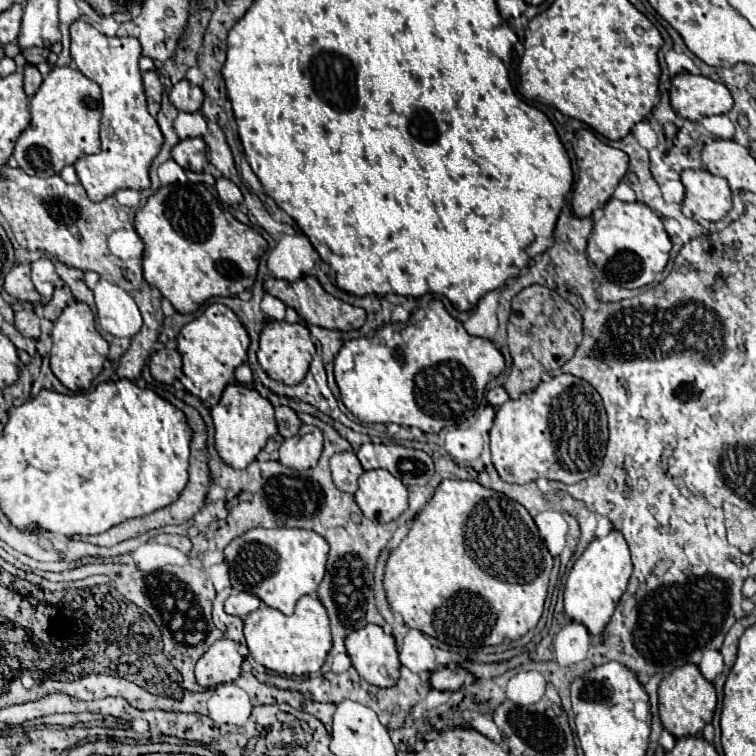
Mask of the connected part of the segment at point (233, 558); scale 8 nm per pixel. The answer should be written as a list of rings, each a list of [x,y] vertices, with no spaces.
[[[251,529],[241,537],[233,539],[225,547],[225,561],[229,563],[231,587],[237,591],[259,597],[267,607],[273,607],[285,615],[291,615],[295,603],[309,593],[315,593],[327,563],[329,545],[327,541],[307,529]]]

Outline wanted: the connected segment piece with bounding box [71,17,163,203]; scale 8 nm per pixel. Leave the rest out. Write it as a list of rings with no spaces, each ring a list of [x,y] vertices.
[[[87,19],[71,23],[71,57],[77,69],[93,79],[103,93],[103,119],[101,141],[103,149],[97,155],[85,155],[75,163],[77,177],[91,201],[103,201],[115,195],[119,189],[149,189],[149,167],[161,149],[163,135],[157,121],[147,111],[143,93],[141,69],[137,65],[141,57],[141,45],[135,37],[105,37]]]

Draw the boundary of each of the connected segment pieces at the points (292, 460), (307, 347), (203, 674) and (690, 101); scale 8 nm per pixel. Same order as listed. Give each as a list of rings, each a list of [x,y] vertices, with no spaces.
[[[301,425],[299,439],[295,443],[295,435],[285,439],[279,447],[279,463],[291,469],[309,469],[321,457],[323,451],[323,433],[313,425]]]
[[[269,321],[259,339],[259,351],[257,359],[261,369],[275,381],[281,381],[285,385],[297,385],[303,381],[303,377],[309,371],[309,363],[315,355],[315,345],[311,341],[311,333],[307,327],[299,323],[287,323],[287,321]]]
[[[227,637],[215,641],[195,665],[197,683],[207,689],[213,689],[219,683],[235,681],[241,673],[243,663],[243,657],[239,655],[237,649],[239,645]]]
[[[683,73],[683,75],[675,75],[673,77],[673,85],[671,85],[671,107],[689,121],[701,121],[703,117],[709,115],[723,115],[733,107],[733,97],[729,93],[729,89],[723,83],[715,83],[703,75],[691,75],[691,73]]]

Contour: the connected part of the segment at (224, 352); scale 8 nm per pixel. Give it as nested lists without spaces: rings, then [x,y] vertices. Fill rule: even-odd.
[[[213,303],[205,313],[187,323],[177,337],[177,351],[182,357],[183,375],[180,382],[185,390],[199,397],[207,409],[219,403],[219,395],[233,381],[233,371],[247,361],[249,335],[237,315],[221,303]]]

